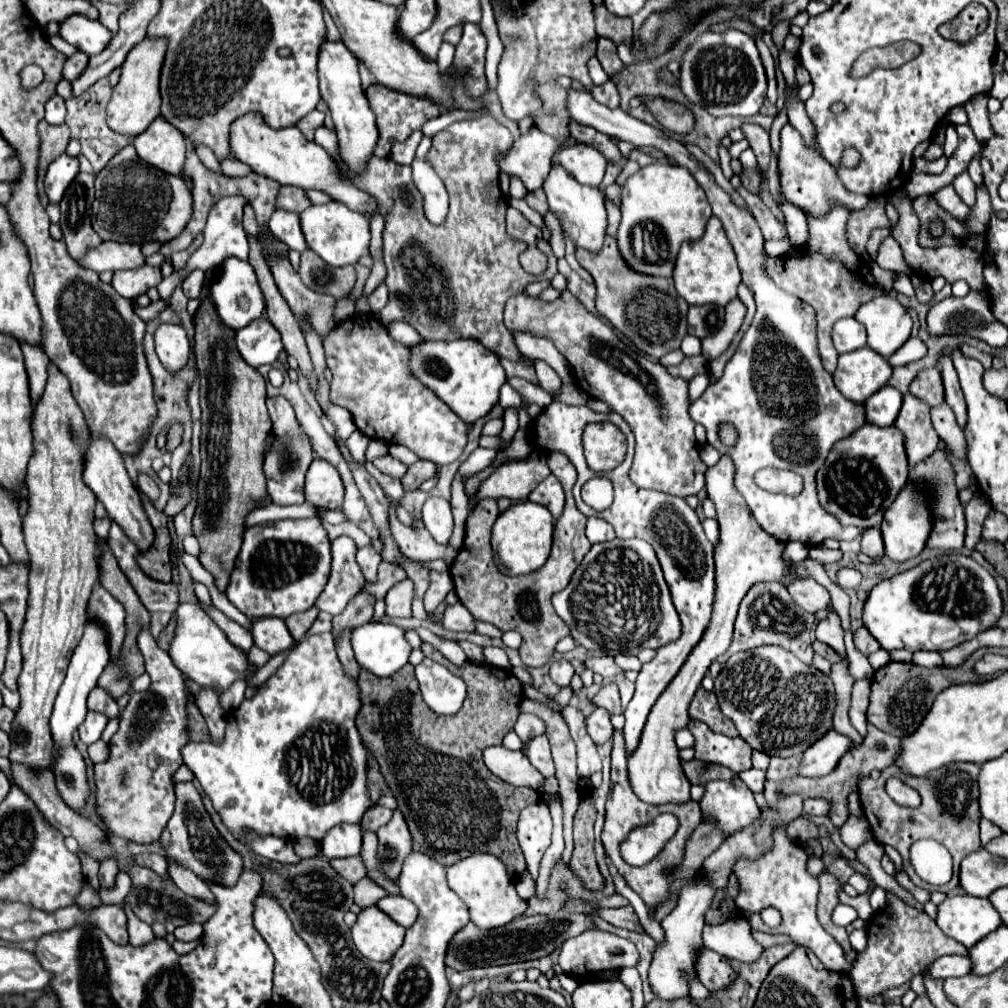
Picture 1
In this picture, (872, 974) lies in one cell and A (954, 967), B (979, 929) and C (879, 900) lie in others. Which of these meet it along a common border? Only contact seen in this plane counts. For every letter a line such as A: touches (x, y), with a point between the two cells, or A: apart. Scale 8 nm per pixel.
A: touches (945, 955)
B: touches (950, 937)
C: touches (885, 906)

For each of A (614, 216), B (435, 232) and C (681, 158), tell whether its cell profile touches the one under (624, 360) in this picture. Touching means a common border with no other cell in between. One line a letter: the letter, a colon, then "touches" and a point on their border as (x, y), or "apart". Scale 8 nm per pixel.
A: apart
B: touches (503, 311)
C: touches (690, 414)

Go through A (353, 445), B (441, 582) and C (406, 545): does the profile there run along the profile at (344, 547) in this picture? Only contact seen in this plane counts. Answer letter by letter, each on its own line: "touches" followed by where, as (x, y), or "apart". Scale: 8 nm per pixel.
A: apart
B: apart
C: apart

